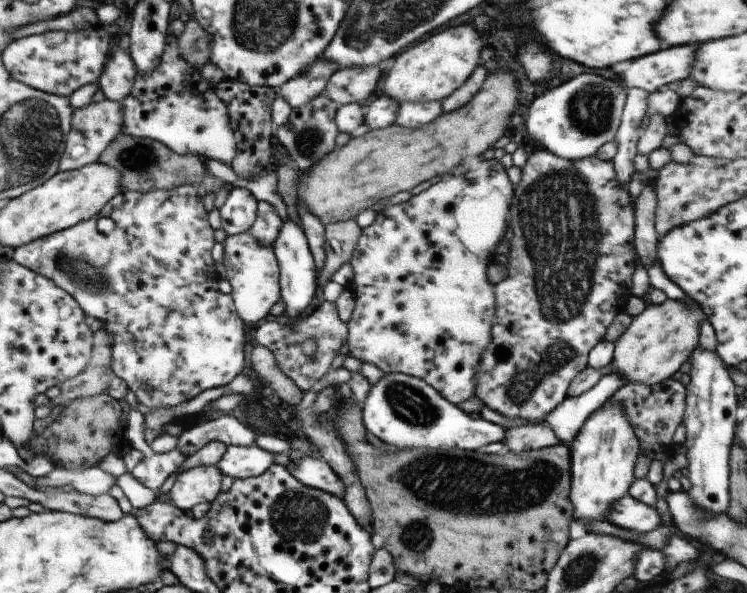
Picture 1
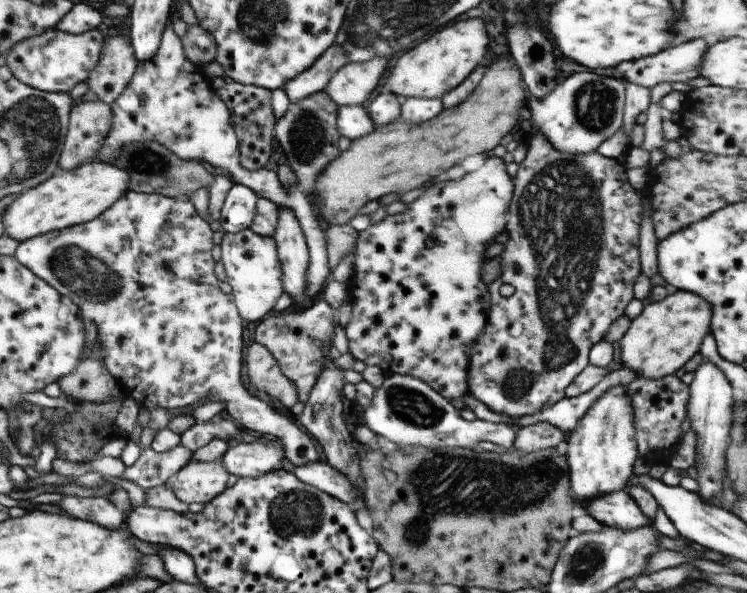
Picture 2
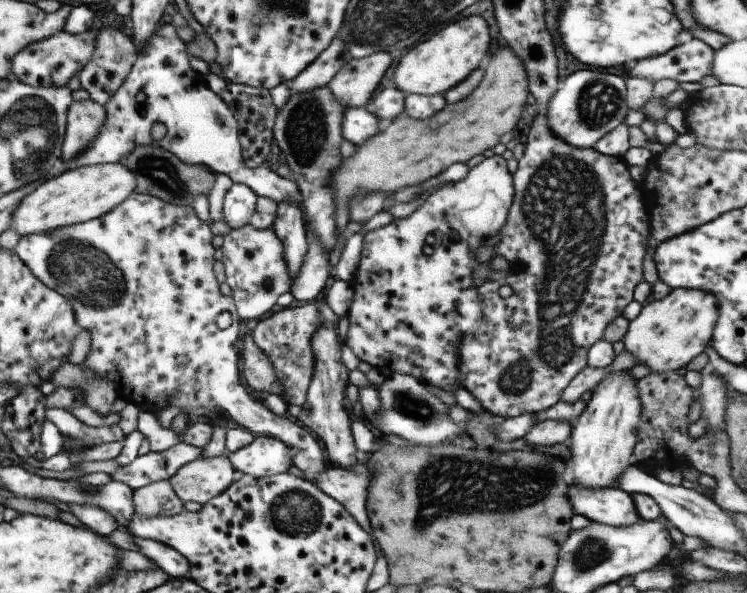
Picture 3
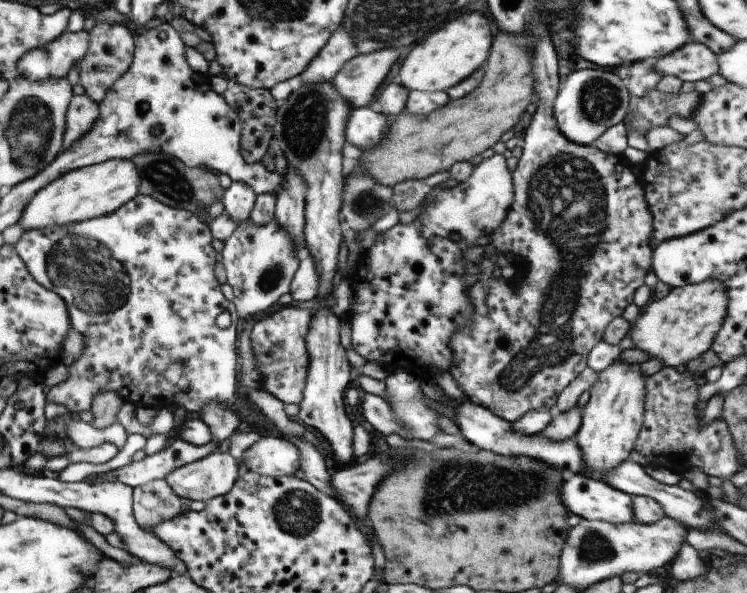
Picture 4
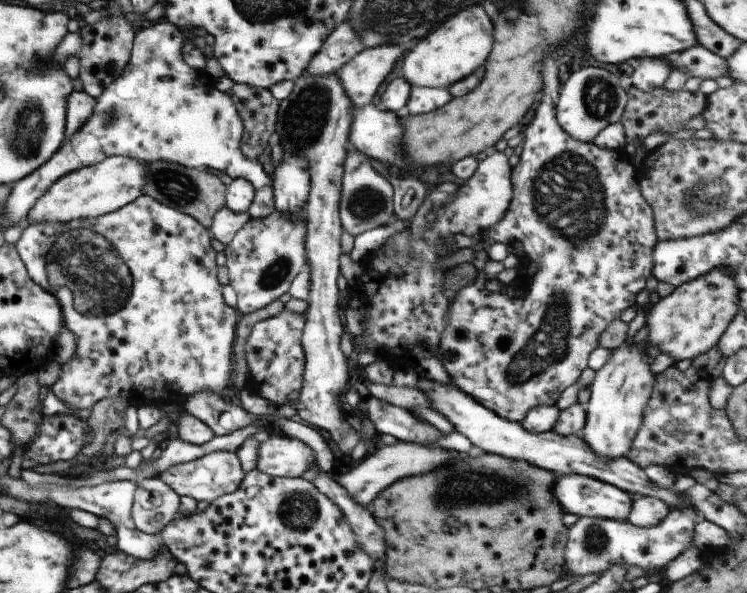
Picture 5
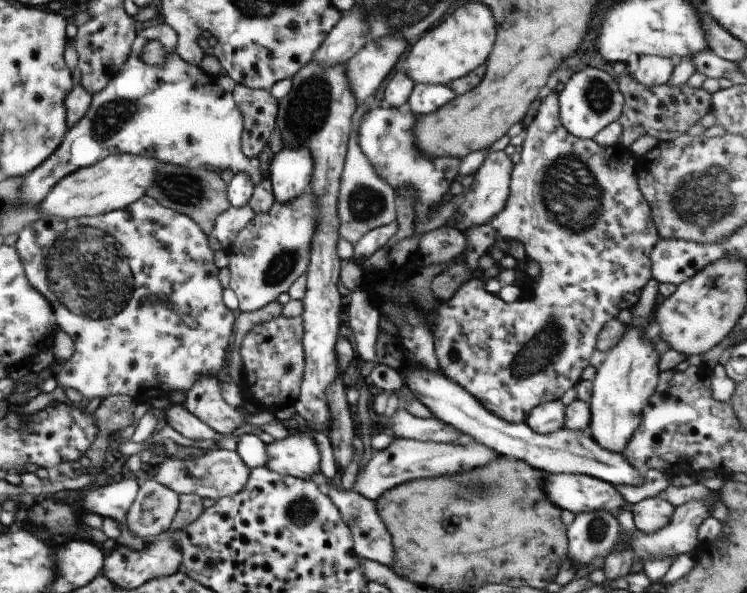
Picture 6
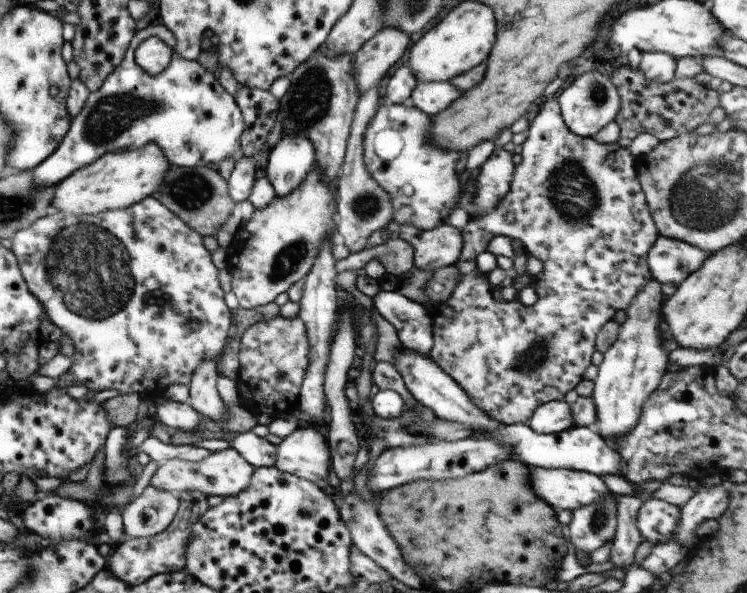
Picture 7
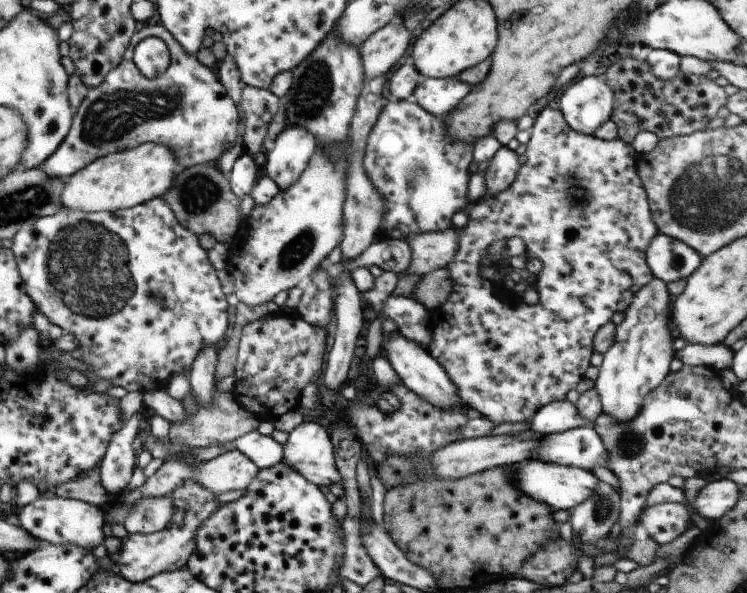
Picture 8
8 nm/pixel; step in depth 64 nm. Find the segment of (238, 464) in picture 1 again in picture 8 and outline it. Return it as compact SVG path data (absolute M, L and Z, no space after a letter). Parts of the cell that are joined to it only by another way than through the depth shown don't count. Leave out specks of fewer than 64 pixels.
M302 421L282 445L282 460L319 486L341 484L327 430L313 421Z

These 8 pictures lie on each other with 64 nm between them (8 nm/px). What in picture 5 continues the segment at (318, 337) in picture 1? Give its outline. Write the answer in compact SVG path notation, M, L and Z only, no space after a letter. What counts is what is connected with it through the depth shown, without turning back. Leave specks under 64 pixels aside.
M284 309L277 316L257 321L244 344L244 359L249 381L245 389L253 391L279 407L297 404L304 369L304 352L300 343L304 314L290 313Z

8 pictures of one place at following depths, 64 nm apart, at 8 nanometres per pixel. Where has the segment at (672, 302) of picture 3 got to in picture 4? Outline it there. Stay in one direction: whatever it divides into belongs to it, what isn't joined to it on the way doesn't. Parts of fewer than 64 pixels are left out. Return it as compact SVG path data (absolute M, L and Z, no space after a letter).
M709 277L700 283L673 287L660 299L650 299L641 308L640 318L635 320L635 326L628 335L635 344L635 348L647 352L650 357L658 358L665 367L673 368L679 364L686 364L710 348L717 331L721 328L727 310L728 296L724 284L715 277Z

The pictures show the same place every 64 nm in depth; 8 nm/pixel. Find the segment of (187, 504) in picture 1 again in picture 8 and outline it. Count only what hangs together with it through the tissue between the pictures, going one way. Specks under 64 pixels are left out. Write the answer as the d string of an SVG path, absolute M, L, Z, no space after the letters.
M237 449L224 452L208 461L203 461L198 467L187 466L181 461L165 460L140 486L141 497L139 500L156 499L168 495L186 480L195 481L197 484L203 486L204 489L214 492L216 495L227 492L227 490L243 490L257 474L258 470L257 466Z

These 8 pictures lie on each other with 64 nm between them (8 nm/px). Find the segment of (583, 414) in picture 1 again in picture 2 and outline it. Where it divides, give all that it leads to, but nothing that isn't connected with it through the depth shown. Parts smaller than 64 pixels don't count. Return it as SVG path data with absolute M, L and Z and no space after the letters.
M614 370L611 371L609 374L606 374L601 380L591 388L591 390L588 390L587 392L584 392L583 394L580 394L576 397L571 397L568 399L567 397L563 397L561 400L558 400L553 404L553 406L548 406L546 409L538 410L536 413L533 413L532 415L525 415L520 416L517 420L514 420L512 418L509 418L509 416L505 416L505 414L497 414L497 412L494 412L492 409L488 409L484 404L481 404L475 397L473 397L469 392L465 393L462 396L463 404L466 408L469 408L471 412L473 412L475 418L490 422L490 423L511 423L512 421L515 421L516 423L519 423L520 426L527 426L532 425L541 421L548 422L549 424L552 424L553 426L559 427L559 430L562 430L566 436L572 432L573 428L576 427L577 421L585 414L585 412L588 411L588 408L590 407L590 404L593 404L593 401L598 397L601 396L602 392L605 392L608 390L608 388L617 386L617 385L623 385L625 386L625 376L628 378L634 379L636 374L631 371L627 372L627 374L624 374L624 371L622 370Z

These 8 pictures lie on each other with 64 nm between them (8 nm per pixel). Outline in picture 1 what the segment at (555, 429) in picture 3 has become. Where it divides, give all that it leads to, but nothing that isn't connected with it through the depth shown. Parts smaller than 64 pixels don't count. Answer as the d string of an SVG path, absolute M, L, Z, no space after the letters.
M542 422L541 424L505 428L503 444L509 451L519 454L523 451L534 451L560 445L560 442L553 434L553 430L545 422Z

